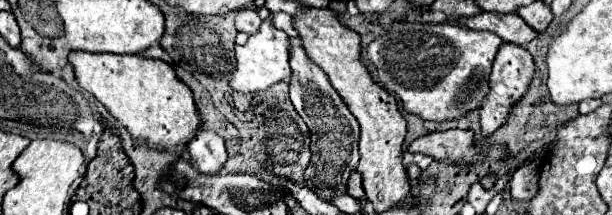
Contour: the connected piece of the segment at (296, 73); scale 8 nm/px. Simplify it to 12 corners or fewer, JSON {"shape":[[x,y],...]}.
{"shape":[[292,45],[290,101],[312,135],[306,185],[344,195],[360,127]]}

